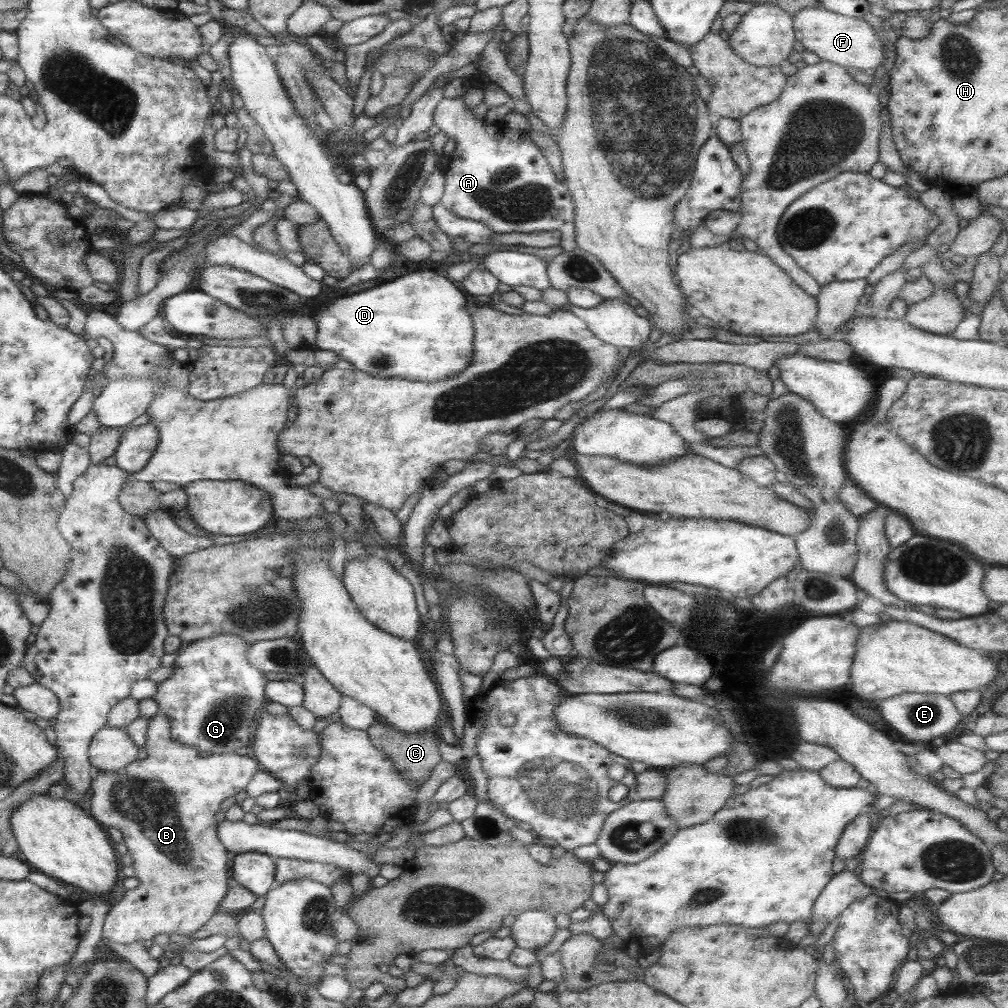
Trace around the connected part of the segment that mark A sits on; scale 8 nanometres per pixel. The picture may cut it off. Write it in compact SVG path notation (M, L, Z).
M462 96L442 98L437 102L432 114L432 124L437 126L447 138L453 138L455 145L449 154L439 155L438 169L444 176L439 206L465 220L483 223L494 234L531 233L557 231L560 234L560 250L569 252L575 248L574 204L568 188L558 181L542 152L533 144L528 132L509 129L504 124L481 122L473 117L461 103Z

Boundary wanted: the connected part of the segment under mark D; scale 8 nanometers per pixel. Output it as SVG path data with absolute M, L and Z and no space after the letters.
M431 270L403 274L365 292L333 299L317 309L311 320L316 324L313 346L334 352L336 358L345 358L355 370L379 378L447 380L466 370L472 359L472 320L465 308L465 296L454 281Z

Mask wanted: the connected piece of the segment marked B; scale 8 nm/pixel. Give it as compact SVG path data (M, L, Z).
M155 713L147 722L147 733L149 741L145 749L149 752L146 758L132 760L129 764L121 767L118 771L107 772L94 770L92 779L90 780L91 796L89 796L89 816L93 817L103 828L116 828L121 832L123 844L127 848L127 854L133 861L132 867L135 872L135 878L139 881L139 885L133 889L127 889L123 897L114 905L111 905L105 915L102 925L102 939L115 944L131 944L133 942L145 941L153 939L153 936L171 934L179 934L180 936L191 936L197 933L199 928L203 927L207 921L213 916L219 901L227 890L227 851L220 843L216 833L215 814L219 810L219 804L223 799L229 798L237 792L244 790L247 781L255 774L259 768L257 761L250 755L239 755L225 751L223 754L211 754L199 757L196 748L184 745L171 739L169 736L169 722L167 716Z

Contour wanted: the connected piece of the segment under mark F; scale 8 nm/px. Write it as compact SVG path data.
M821 7L803 8L792 16L792 28L795 40L801 43L804 50L816 54L821 61L863 72L875 70L884 61L884 48L881 48L875 31L864 19L839 15Z

